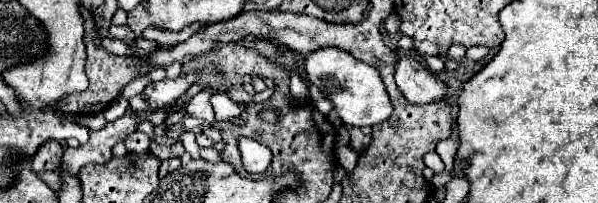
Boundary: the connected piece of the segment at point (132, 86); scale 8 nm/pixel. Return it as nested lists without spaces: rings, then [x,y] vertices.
[[[144,75],[144,77],[140,77],[140,79],[134,79],[132,83],[128,83],[128,85],[125,85],[121,92],[121,96],[125,96],[126,99],[131,99],[132,97],[138,95],[146,85],[150,83],[150,77],[148,75]]]

